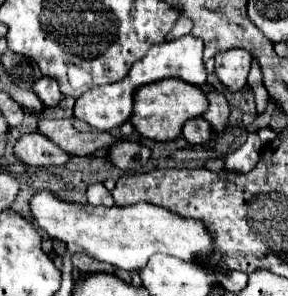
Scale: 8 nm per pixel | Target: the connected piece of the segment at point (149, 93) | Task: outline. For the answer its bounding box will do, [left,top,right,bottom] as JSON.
[129,79,207,141]

